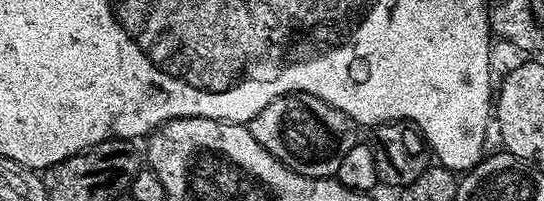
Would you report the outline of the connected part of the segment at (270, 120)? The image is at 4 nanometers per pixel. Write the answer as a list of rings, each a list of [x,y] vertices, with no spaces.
[[[287,93],[285,97],[274,99],[274,103],[262,107],[262,111],[258,111],[258,115],[254,115],[254,119],[247,122],[246,127],[254,135],[254,139],[258,139],[258,143],[262,143],[266,151],[270,151],[272,157],[278,158],[289,169],[301,173],[303,177],[335,178],[338,166],[342,163],[342,155],[358,143],[356,122],[350,120],[342,111],[338,111],[338,107],[330,107],[330,103],[309,93]]]

